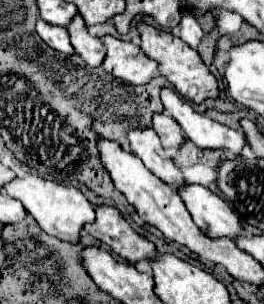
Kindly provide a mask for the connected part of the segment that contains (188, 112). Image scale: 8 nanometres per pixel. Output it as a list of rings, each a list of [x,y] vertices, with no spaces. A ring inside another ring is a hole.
[[[163,88],[161,98],[167,114],[171,114],[179,122],[185,136],[193,144],[209,150],[229,150],[233,156],[241,156],[241,150],[247,144],[247,138],[243,132],[231,130],[229,126],[223,126],[195,112],[193,106],[171,88]]]

